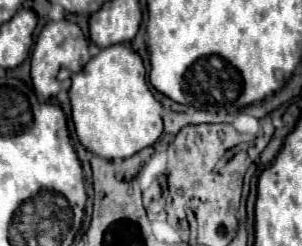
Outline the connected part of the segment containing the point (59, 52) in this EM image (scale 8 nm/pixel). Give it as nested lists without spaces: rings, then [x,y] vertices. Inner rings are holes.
[[[49,21],[41,33],[37,35],[37,41],[33,45],[33,53],[31,53],[31,81],[33,89],[37,93],[39,99],[49,99],[55,97],[61,89],[69,89],[71,85],[71,77],[59,79],[61,71],[67,71],[69,75],[79,73],[87,61],[91,59],[89,55],[89,47],[87,47],[87,39],[83,35],[83,31],[79,29],[79,25],[69,23],[69,21]]]

